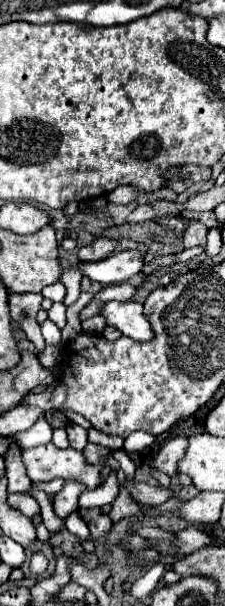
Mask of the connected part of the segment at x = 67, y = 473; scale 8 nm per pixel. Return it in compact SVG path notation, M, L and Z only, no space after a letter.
M53 443L33 447L23 451L27 475L32 482L52 481L55 477L79 481L87 489L95 489L101 485L101 465L87 463L81 451L71 447L57 449Z

